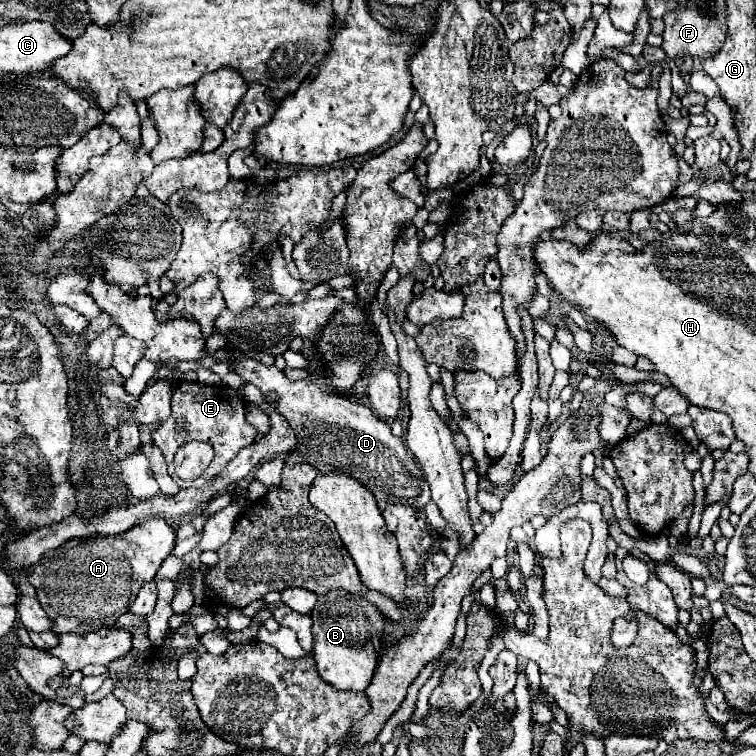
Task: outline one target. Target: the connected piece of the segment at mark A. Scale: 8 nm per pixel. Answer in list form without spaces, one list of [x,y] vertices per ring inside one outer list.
[[[152,518],[142,524],[132,526],[130,530],[114,536],[88,536],[88,538],[74,538],[62,544],[56,550],[46,552],[40,562],[32,568],[30,584],[36,588],[38,600],[46,614],[56,622],[56,634],[64,632],[92,632],[104,626],[114,626],[116,620],[128,612],[132,606],[136,594],[134,590],[140,588],[142,582],[154,580],[160,564],[166,560],[166,556],[172,554],[176,546],[176,530],[164,520],[164,518]]]

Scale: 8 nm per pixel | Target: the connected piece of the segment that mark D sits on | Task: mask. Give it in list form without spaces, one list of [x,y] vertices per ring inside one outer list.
[[[242,358],[236,372],[244,382],[258,386],[262,394],[270,390],[278,394],[278,412],[296,432],[298,444],[294,452],[300,454],[304,462],[316,466],[320,472],[346,472],[370,488],[378,500],[406,504],[422,514],[430,502],[430,488],[424,482],[424,472],[416,456],[406,448],[400,436],[392,434],[388,422],[376,418],[366,404],[328,394],[314,382],[290,382],[276,366],[262,366],[252,358]]]

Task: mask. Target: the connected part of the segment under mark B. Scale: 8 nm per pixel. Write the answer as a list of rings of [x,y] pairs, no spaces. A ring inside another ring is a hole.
[[[332,590],[330,594],[318,596],[316,606],[310,612],[312,634],[314,634],[314,660],[320,678],[336,690],[364,690],[376,670],[378,656],[382,652],[384,616],[360,594]]]

